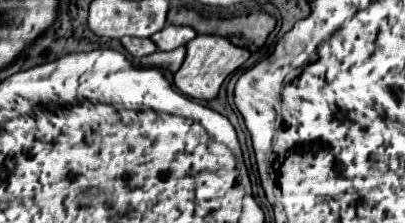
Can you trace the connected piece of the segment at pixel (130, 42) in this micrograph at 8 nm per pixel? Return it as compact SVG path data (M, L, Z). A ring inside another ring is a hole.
M121 38L121 44L123 44L123 48L131 54L131 56L135 56L135 58L143 58L143 56L149 56L149 54L153 54L155 50L157 50L157 46L151 42L151 40L137 40L137 38Z

